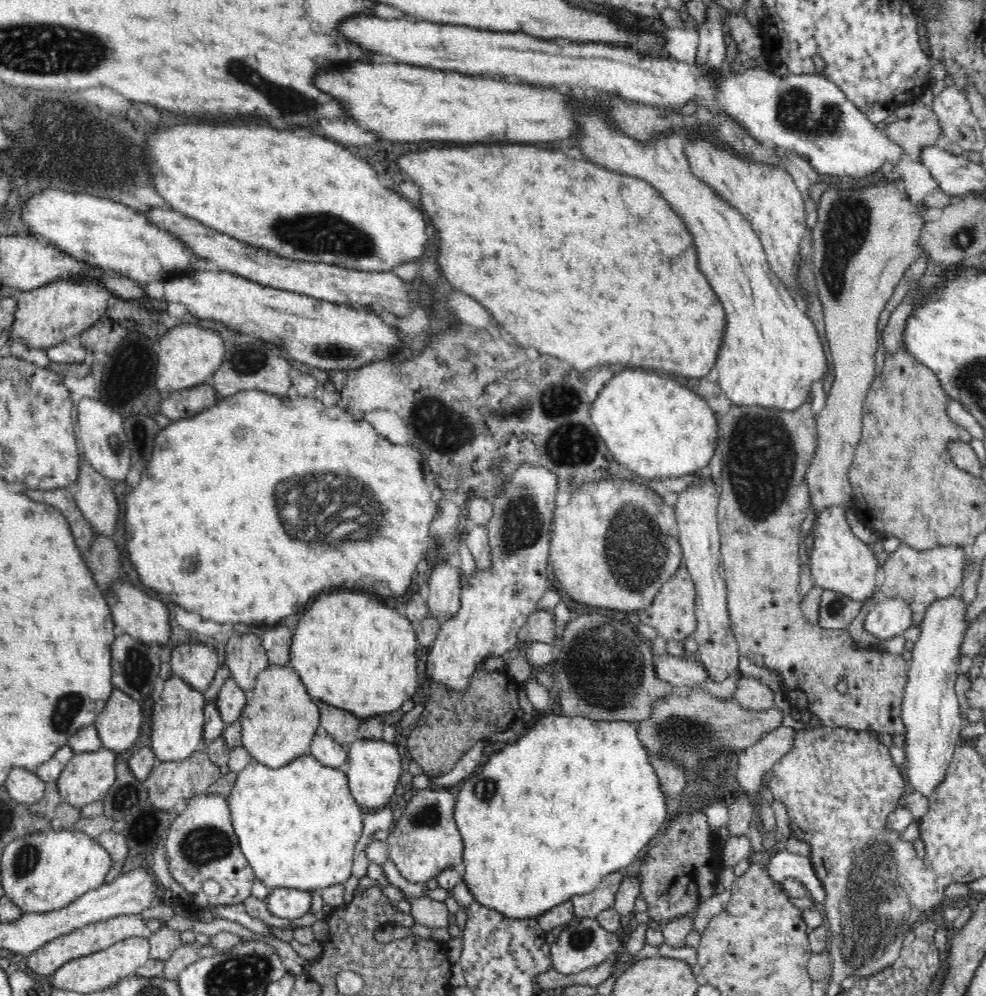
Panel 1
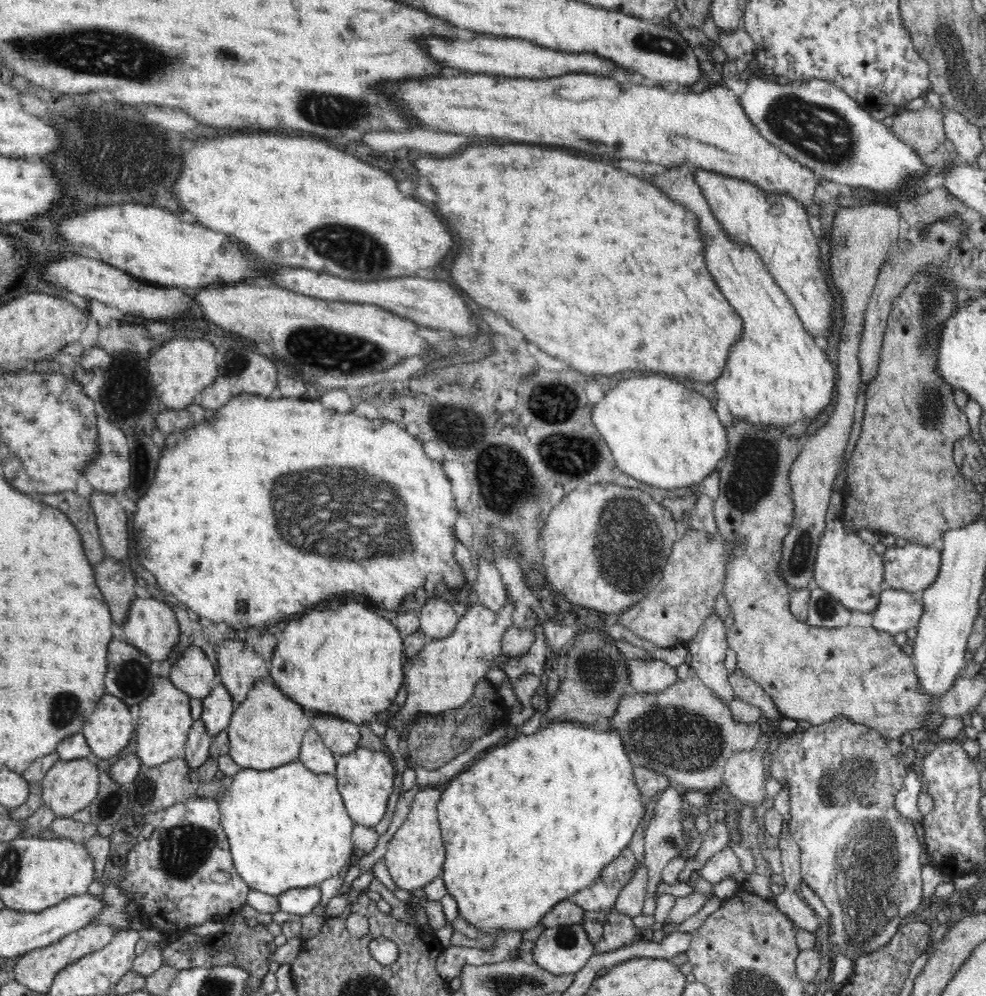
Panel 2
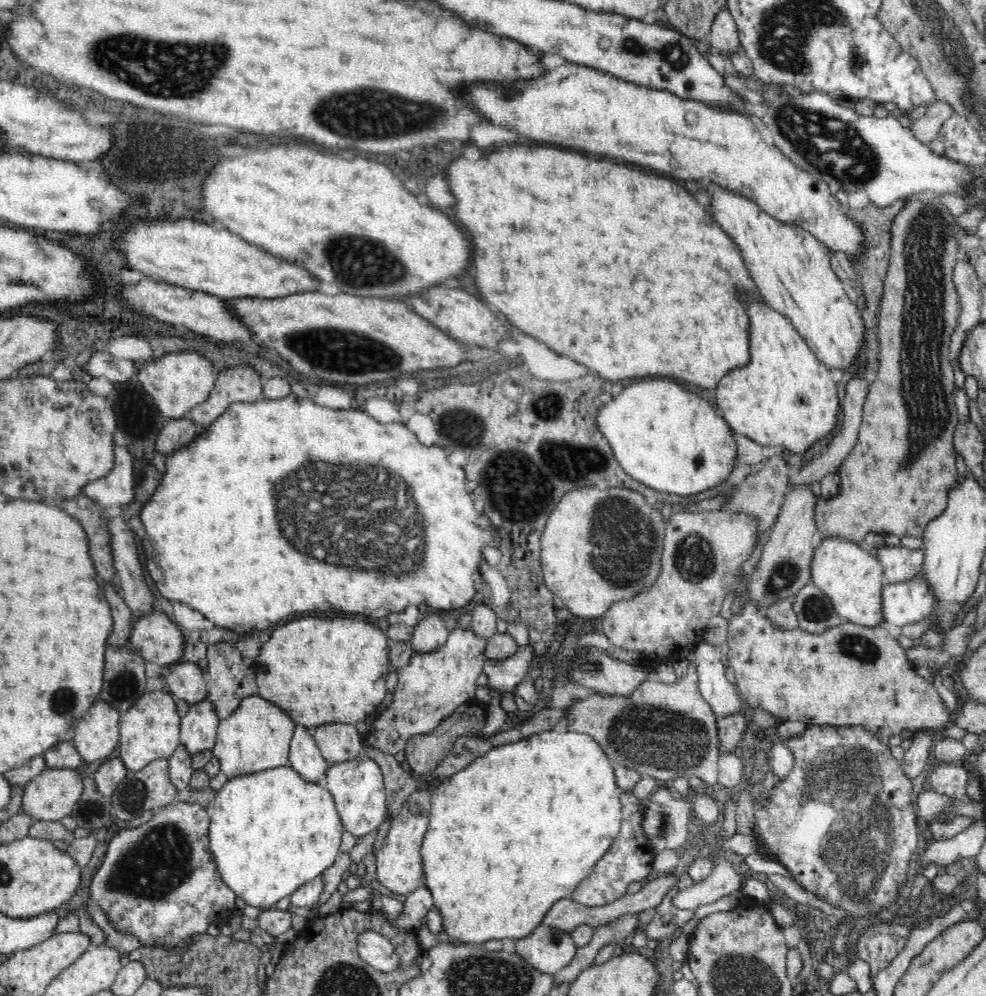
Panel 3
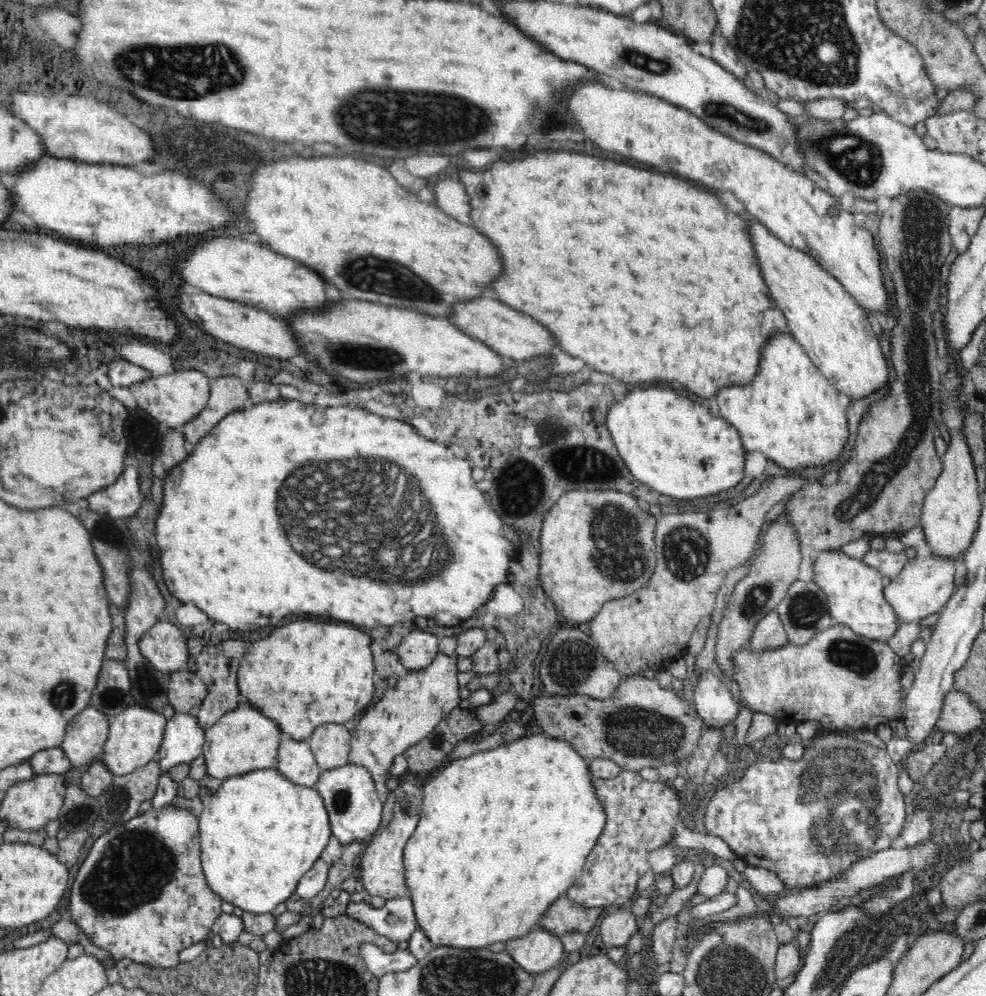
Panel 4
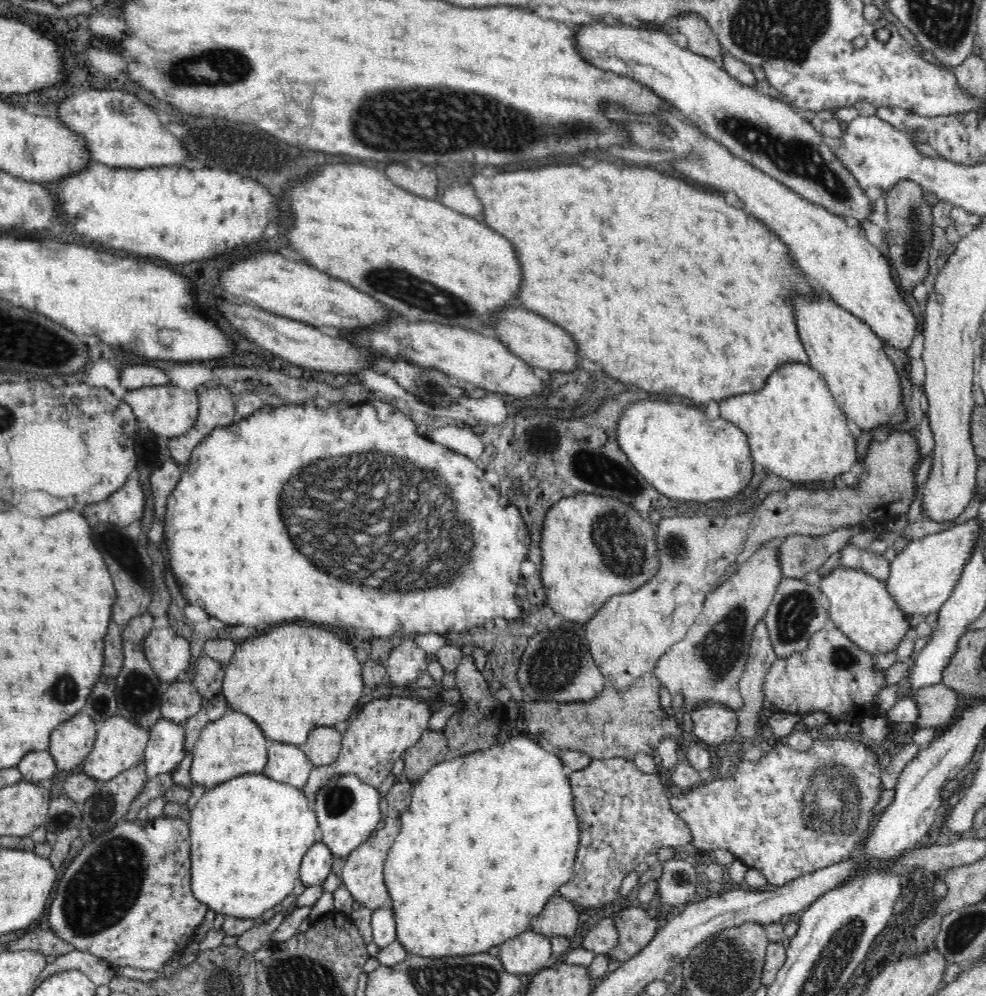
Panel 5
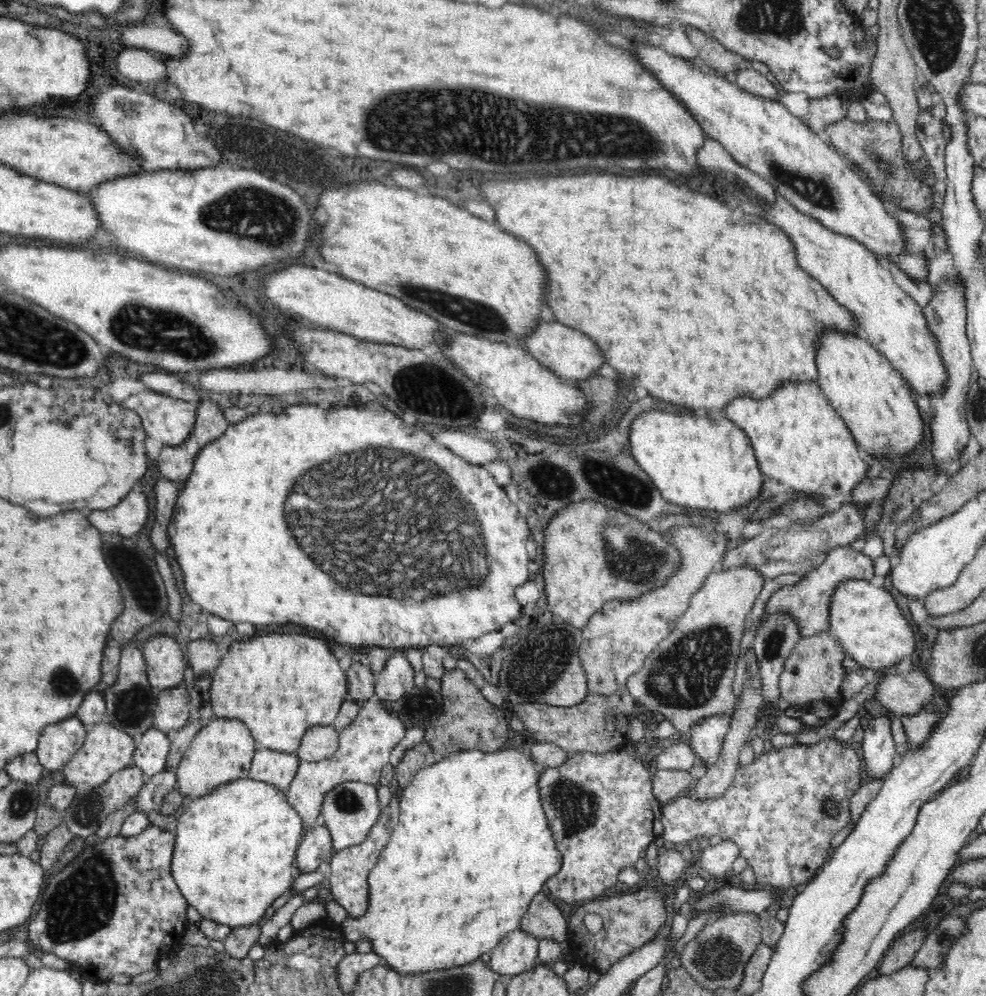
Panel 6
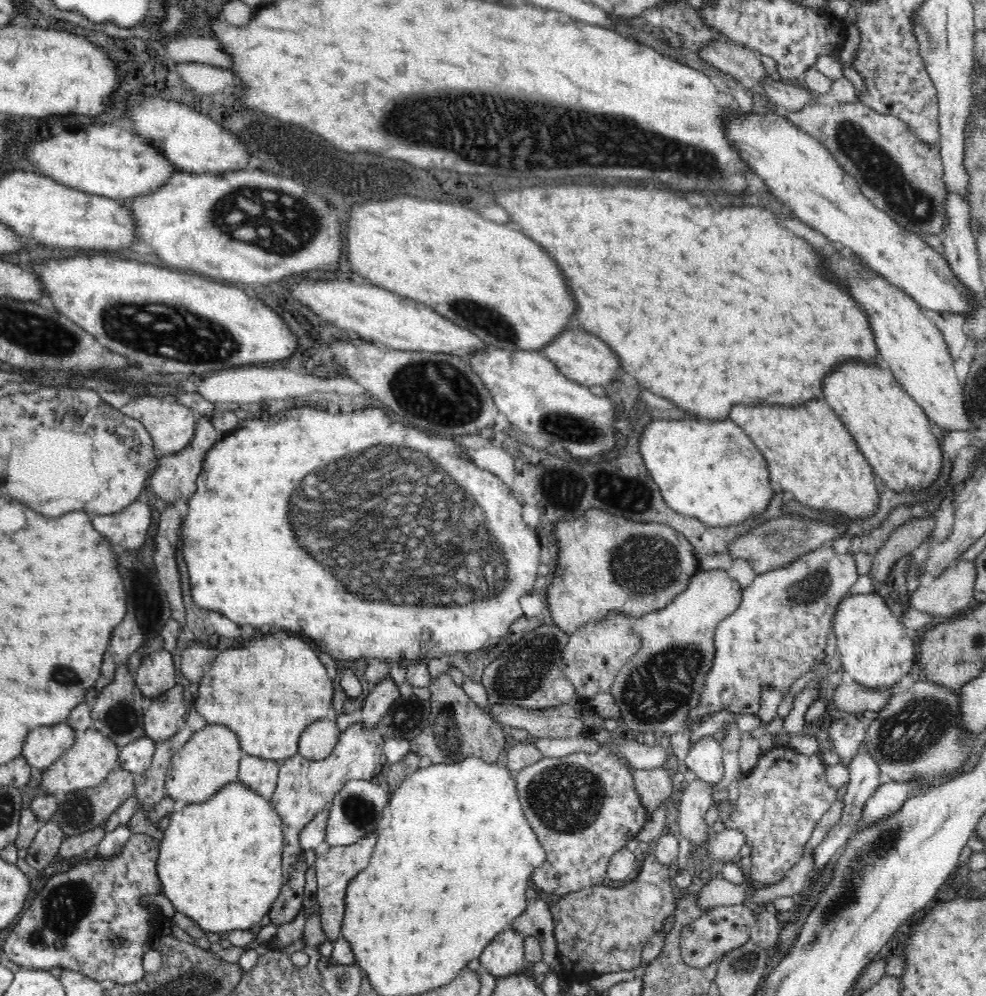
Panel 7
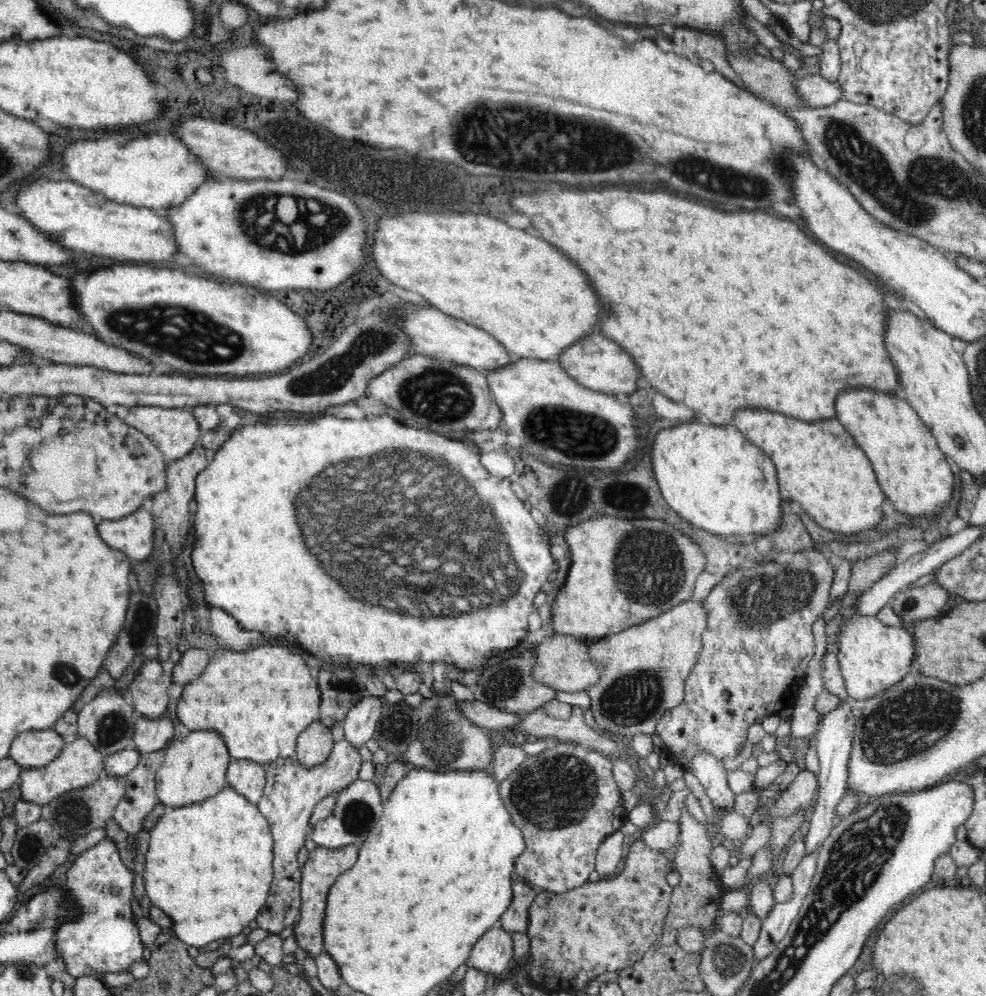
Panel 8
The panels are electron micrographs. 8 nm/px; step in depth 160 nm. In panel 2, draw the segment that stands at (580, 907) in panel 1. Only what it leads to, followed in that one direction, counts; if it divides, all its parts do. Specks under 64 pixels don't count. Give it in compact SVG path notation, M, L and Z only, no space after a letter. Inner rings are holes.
M628 846L614 862L602 869L594 884L574 895L574 903L585 910L609 910L616 904L620 890L636 874L638 868L635 864L634 854Z

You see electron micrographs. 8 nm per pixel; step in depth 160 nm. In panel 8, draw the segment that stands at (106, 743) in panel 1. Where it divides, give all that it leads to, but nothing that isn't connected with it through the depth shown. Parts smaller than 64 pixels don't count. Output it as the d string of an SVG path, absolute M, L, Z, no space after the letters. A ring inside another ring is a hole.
M54 729L20 732L10 754L22 768L36 768L52 762L65 746L65 740Z

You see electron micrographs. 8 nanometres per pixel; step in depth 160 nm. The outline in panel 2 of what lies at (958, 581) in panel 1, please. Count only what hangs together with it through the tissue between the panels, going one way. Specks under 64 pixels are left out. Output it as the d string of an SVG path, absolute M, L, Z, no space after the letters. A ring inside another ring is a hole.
M908 542L902 547L888 547L883 555L883 564L885 588L906 591L910 595L919 596L923 591L932 587L941 572L940 552L924 545Z

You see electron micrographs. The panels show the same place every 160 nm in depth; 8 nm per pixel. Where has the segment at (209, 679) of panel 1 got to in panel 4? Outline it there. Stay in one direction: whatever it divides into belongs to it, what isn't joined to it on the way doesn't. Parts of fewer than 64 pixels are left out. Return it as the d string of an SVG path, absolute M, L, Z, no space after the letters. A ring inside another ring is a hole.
M186 668L169 674L167 698L176 713L195 713L207 696L200 675Z

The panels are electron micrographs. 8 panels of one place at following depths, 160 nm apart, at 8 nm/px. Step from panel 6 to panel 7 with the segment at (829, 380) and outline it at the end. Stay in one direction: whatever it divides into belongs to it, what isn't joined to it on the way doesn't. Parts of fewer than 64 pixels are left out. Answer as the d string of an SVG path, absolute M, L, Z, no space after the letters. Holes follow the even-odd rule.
M848 360L844 361L844 364L836 366L834 372L829 372L828 376L824 378L824 398L826 402L834 409L834 412L838 415L838 418L844 423L844 426L849 430L849 433L853 436L857 447L861 450L861 453L865 456L865 459L870 463L873 468L873 472L880 476L884 485L896 492L908 492L908 488L915 490L924 490L930 486L940 474L942 470L942 453L940 452L940 445L936 436L930 429L930 420L924 414L922 407L916 404L916 401L900 386L900 383L896 380L896 377L892 374L887 367L879 363L864 363L864 361Z

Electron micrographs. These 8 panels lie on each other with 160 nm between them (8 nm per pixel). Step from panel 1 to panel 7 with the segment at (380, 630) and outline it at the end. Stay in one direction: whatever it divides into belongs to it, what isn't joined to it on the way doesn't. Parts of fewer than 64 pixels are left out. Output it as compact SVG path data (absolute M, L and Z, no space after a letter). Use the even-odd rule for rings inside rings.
M266 636L240 648L219 652L222 654L216 654L210 670L198 681L198 698L193 703L198 714L203 716L207 724L226 725L236 733L244 754L275 761L294 756L304 729L316 720L328 718L328 712L333 708L333 680L312 646L292 636L284 636L282 640Z

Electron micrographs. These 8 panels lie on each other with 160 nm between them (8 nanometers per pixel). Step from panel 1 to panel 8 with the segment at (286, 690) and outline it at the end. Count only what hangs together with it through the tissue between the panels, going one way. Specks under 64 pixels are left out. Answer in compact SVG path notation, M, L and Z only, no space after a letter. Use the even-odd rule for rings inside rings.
M192 731L186 737L180 737L177 740L171 741L169 748L164 751L162 764L156 770L154 778L158 802L161 802L164 806L176 808L199 803L209 799L211 796L216 796L226 786L226 770L228 770L228 762L231 759L226 740L216 731Z

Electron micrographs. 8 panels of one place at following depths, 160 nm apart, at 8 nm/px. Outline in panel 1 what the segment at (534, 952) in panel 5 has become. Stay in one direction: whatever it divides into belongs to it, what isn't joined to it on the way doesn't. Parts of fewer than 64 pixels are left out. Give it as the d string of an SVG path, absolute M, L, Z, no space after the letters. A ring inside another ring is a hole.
M582 919L579 924L572 922L571 925L559 929L556 937L556 942L548 946L552 957L551 968L566 975L578 974L582 970L598 966L610 959L620 948L618 936L604 930L596 919Z

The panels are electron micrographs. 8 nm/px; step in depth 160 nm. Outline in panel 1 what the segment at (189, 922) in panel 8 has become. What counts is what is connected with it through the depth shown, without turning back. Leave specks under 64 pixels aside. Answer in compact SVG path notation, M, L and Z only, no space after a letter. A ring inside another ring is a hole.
M310 752L275 769L253 760L237 773L237 780L226 800L240 849L256 878L269 890L289 888L319 892L332 884L343 884L352 876L354 852L364 823L362 809L350 793L345 772L320 763Z

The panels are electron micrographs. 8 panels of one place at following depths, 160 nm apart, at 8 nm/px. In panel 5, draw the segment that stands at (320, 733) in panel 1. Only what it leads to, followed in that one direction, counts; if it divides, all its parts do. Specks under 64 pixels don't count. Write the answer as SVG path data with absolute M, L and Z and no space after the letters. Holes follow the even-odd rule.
M268 742L268 760L262 770L266 776L302 789L310 778L312 768L315 768L315 764L300 746Z

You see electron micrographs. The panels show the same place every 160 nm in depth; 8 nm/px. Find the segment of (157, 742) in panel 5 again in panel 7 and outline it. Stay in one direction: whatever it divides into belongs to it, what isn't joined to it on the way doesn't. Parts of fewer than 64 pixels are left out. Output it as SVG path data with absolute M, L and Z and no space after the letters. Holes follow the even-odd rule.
M145 734L119 750L120 768L140 775L148 770L154 752L156 743Z

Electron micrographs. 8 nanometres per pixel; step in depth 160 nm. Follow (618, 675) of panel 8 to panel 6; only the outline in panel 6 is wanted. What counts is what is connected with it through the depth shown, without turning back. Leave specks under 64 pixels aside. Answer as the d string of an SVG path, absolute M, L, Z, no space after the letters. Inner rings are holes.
M752 566L719 568L706 580L692 596L688 610L676 618L671 634L646 656L644 666L628 678L626 689L639 708L664 715L682 734L708 715L733 715L737 701L732 682L746 618L765 580Z

